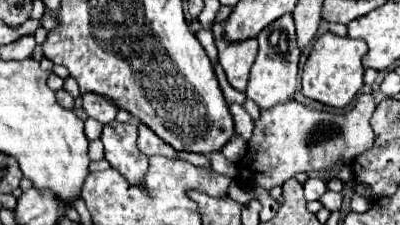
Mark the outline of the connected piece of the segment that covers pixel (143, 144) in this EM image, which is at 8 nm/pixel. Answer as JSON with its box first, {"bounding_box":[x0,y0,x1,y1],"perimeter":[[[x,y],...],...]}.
{"bounding_box":[137,124,179,158],"perimeter":[[[139,124],[139,138],[137,138],[137,146],[139,150],[149,158],[149,156],[165,156],[165,158],[179,158],[179,152],[171,150],[171,146],[167,146],[165,142],[159,142],[159,138],[155,138],[155,134],[151,134],[151,130],[147,130],[147,126]]]}

